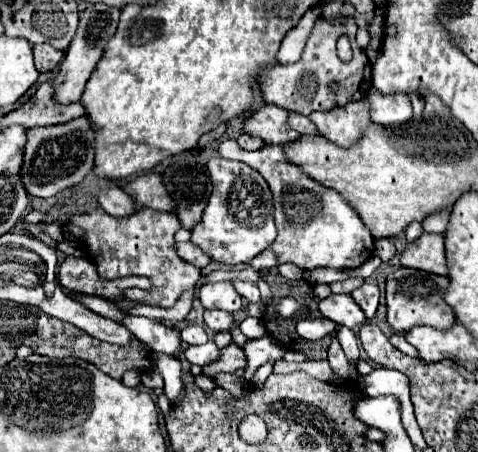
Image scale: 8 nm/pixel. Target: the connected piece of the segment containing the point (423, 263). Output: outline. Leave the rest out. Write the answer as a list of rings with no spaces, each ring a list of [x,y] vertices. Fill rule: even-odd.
[[[421,234],[401,252],[401,266],[423,270],[437,276],[447,276],[445,240],[443,234]]]

